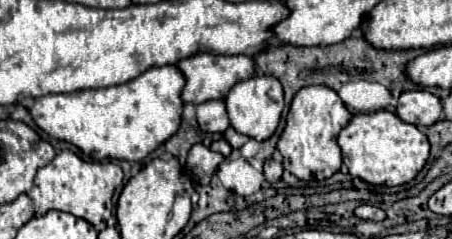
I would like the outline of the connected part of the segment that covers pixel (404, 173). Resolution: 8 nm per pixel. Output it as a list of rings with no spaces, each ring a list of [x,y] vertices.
[[[390,111],[354,115],[352,121],[340,131],[338,145],[342,149],[344,165],[348,167],[352,177],[358,177],[372,185],[388,187],[412,181],[424,167],[430,151],[426,135],[418,127],[404,123]]]

